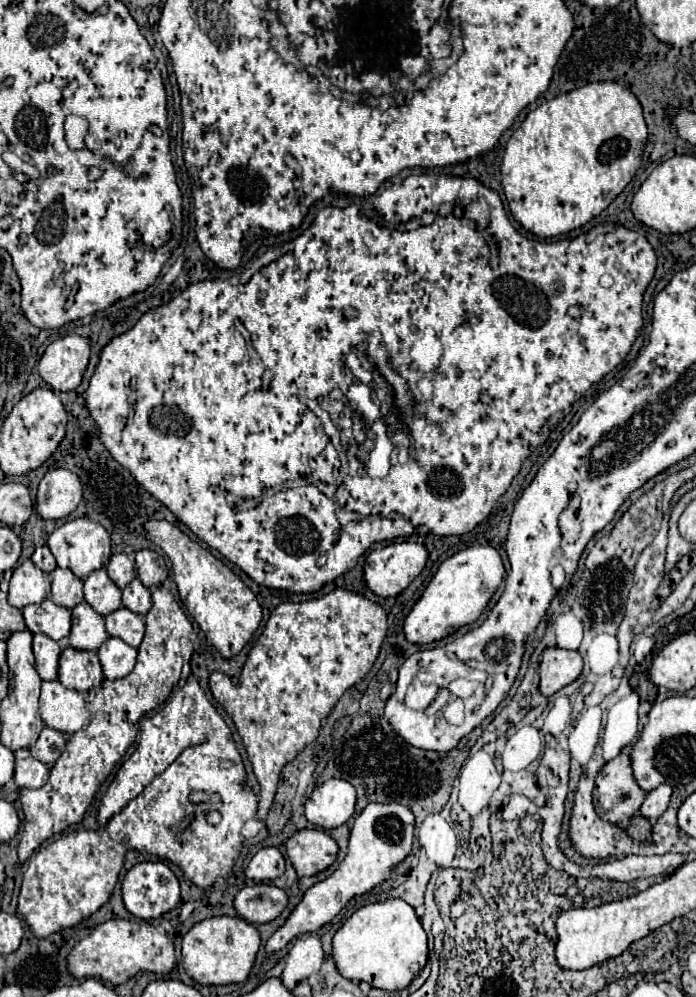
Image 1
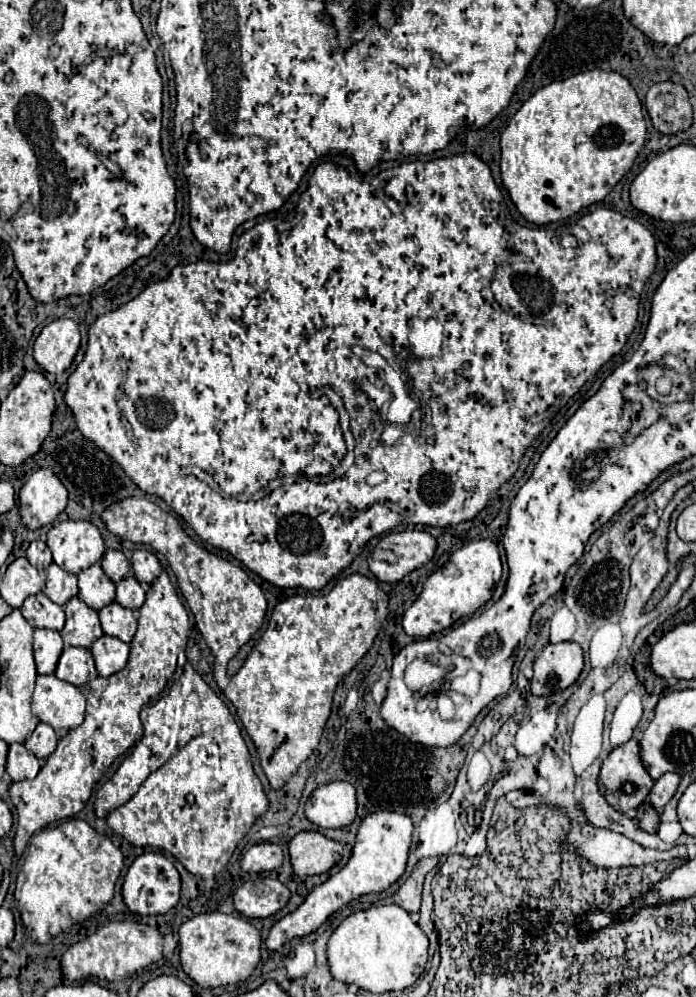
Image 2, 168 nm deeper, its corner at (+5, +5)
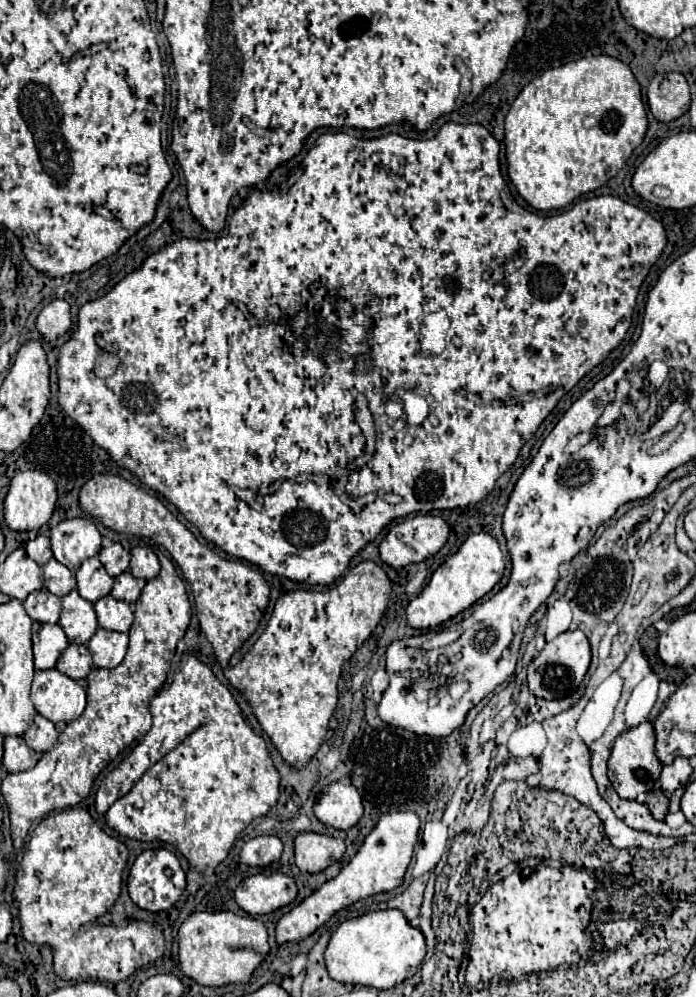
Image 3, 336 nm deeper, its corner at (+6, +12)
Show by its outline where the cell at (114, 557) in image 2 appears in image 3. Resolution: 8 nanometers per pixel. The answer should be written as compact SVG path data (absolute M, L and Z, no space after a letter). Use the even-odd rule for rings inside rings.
M112 544L108 548L102 548L98 558L110 576L118 576L126 572L130 566L130 552L122 548L122 544Z

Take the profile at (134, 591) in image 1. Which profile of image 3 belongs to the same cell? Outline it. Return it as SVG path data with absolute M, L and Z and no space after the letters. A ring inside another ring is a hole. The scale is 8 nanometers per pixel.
M122 572L120 576L114 578L114 588L110 594L118 600L128 602L128 604L136 602L140 596L140 582L130 572Z

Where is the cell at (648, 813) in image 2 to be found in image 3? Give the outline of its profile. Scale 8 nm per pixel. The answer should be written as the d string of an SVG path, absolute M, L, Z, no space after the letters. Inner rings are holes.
M652 790L648 792L648 798L646 798L646 806L650 808L650 814L656 818L656 820L664 820L664 816L668 814L668 798L662 790Z

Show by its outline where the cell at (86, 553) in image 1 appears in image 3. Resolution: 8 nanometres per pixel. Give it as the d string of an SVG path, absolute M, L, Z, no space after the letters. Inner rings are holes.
M88 518L62 520L50 528L50 540L54 558L70 570L78 570L84 560L96 556L102 548L102 536Z

